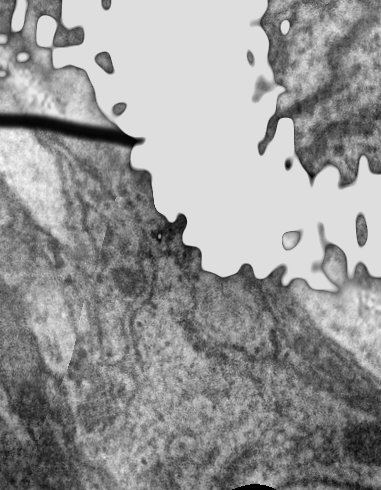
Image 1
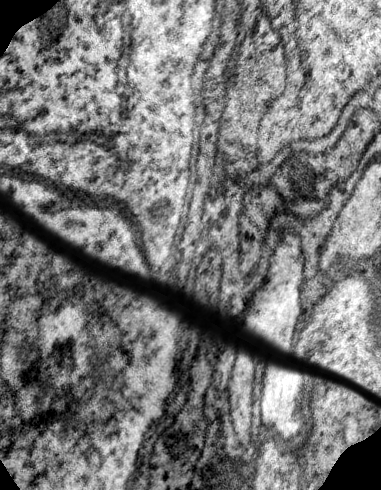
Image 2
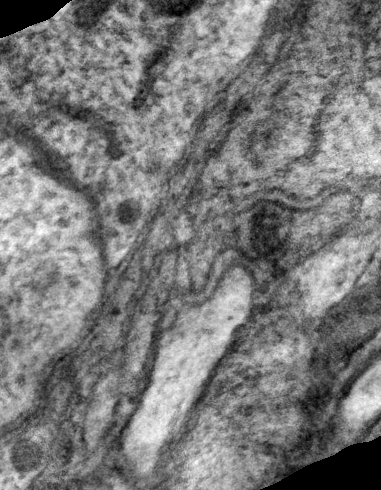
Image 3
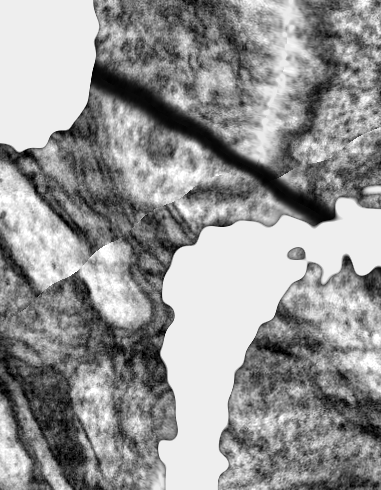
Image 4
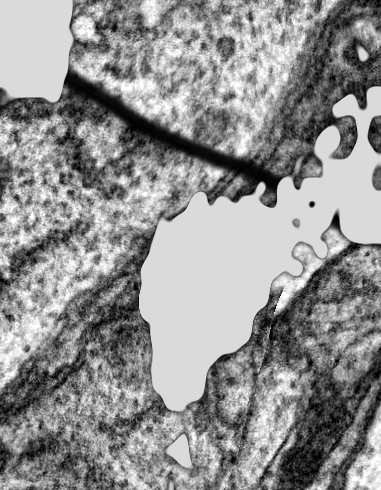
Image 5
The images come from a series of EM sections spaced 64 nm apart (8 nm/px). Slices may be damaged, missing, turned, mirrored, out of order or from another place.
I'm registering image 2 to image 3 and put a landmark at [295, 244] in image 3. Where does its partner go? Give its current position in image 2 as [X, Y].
[332, 172]

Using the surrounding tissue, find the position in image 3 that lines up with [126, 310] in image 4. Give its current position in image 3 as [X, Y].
[236, 281]

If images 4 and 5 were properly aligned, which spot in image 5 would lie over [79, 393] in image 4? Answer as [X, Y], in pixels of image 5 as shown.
[302, 392]

